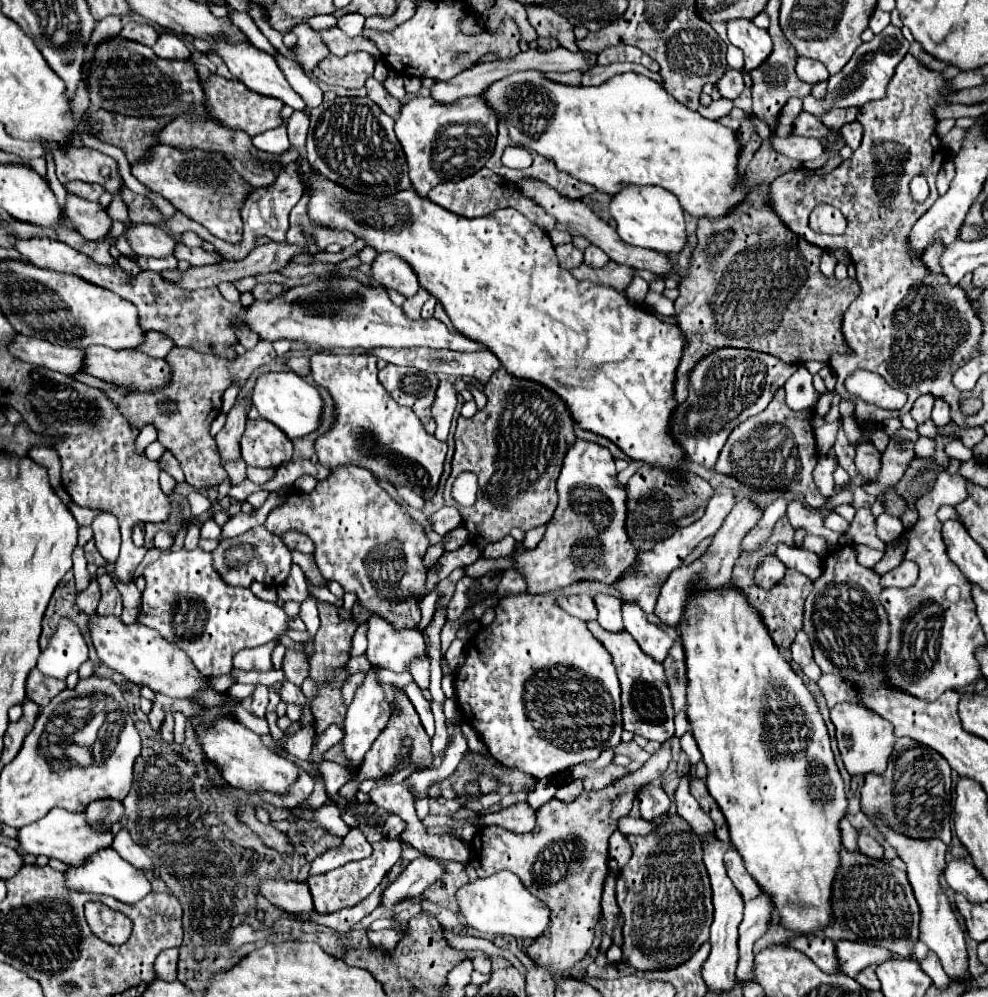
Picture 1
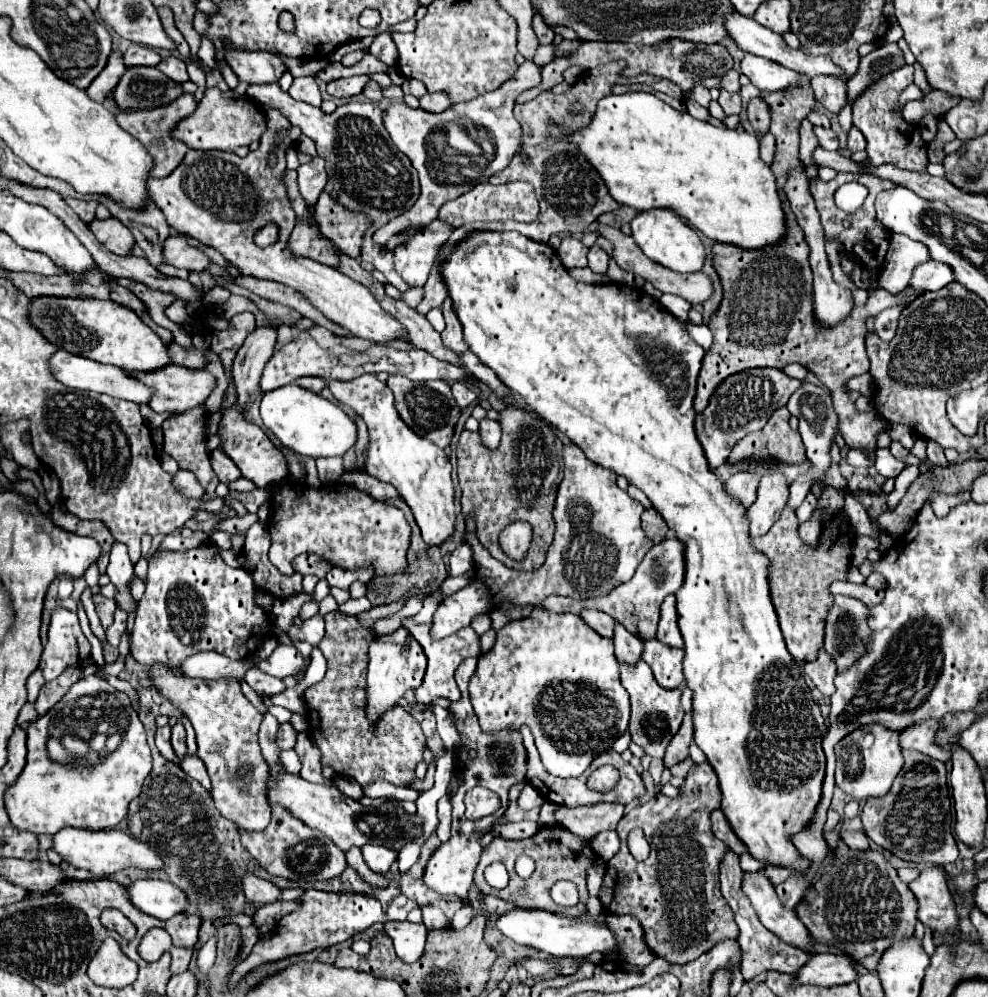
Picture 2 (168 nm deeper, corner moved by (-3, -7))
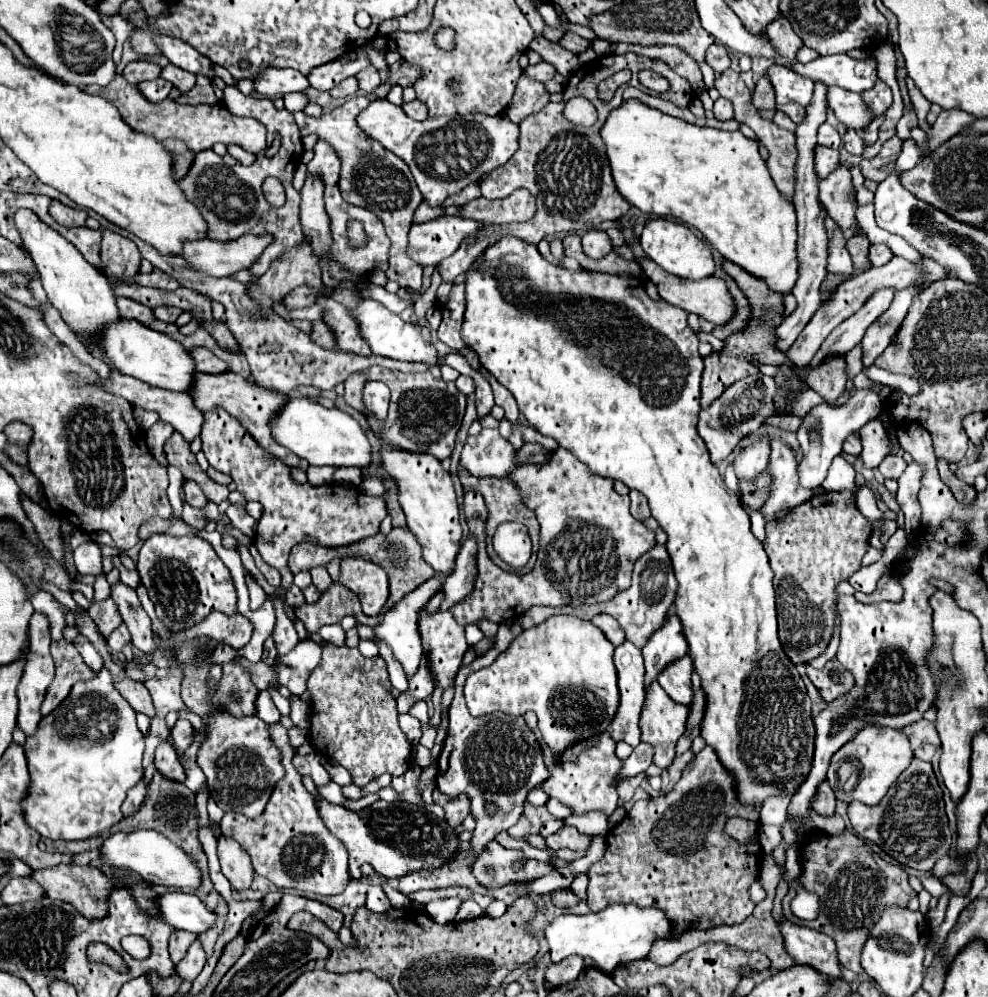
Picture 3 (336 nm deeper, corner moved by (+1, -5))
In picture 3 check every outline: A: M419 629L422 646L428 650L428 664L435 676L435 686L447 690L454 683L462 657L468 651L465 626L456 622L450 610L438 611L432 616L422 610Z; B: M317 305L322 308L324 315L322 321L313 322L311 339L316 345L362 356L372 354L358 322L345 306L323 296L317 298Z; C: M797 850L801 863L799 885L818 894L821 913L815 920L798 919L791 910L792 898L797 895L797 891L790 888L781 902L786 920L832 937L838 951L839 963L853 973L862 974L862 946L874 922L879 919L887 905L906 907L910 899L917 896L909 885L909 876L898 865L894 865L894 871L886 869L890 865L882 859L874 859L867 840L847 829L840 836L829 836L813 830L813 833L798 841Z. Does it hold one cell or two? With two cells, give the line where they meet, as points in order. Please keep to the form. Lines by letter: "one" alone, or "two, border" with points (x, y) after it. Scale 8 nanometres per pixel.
A: one
B: two, border (324, 320), (334, 334), (334, 341), (337, 347)
C: one

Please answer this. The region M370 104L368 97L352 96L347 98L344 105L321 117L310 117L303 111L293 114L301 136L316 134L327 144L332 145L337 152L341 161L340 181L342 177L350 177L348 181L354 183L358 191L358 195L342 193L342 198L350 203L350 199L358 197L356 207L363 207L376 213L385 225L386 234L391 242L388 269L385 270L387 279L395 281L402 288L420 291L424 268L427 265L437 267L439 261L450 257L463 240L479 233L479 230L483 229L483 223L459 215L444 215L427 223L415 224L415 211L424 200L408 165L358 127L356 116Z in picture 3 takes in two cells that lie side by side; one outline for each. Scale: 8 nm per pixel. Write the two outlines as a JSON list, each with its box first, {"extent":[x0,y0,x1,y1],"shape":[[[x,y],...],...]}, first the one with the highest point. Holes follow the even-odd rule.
[{"extent":[293,96,424,291],"shape":[[[352,96],[352,98],[347,98],[344,105],[321,115],[321,117],[310,117],[305,115],[303,111],[293,114],[301,136],[316,134],[327,144],[332,145],[337,152],[341,161],[340,181],[342,181],[342,177],[350,177],[348,181],[354,183],[354,187],[358,191],[358,195],[344,195],[342,193],[342,198],[350,203],[350,199],[358,197],[356,207],[363,207],[376,213],[385,225],[386,234],[391,242],[387,262],[388,269],[385,270],[387,279],[395,281],[402,288],[420,291],[423,284],[424,267],[417,261],[411,260],[407,253],[407,245],[411,225],[415,224],[415,211],[424,201],[423,195],[418,190],[414,176],[406,162],[394,155],[392,151],[382,147],[378,141],[369,137],[358,127],[356,116],[370,104],[368,97]]]},{"extent":[407,215,482,268],"shape":[[[444,215],[437,219],[431,219],[427,223],[412,224],[407,245],[408,256],[411,257],[411,260],[423,265],[424,268],[427,265],[437,267],[439,261],[450,257],[450,254],[453,254],[459,248],[463,240],[472,237],[475,233],[479,233],[479,230],[482,229],[482,222],[473,221],[459,215]]]}]

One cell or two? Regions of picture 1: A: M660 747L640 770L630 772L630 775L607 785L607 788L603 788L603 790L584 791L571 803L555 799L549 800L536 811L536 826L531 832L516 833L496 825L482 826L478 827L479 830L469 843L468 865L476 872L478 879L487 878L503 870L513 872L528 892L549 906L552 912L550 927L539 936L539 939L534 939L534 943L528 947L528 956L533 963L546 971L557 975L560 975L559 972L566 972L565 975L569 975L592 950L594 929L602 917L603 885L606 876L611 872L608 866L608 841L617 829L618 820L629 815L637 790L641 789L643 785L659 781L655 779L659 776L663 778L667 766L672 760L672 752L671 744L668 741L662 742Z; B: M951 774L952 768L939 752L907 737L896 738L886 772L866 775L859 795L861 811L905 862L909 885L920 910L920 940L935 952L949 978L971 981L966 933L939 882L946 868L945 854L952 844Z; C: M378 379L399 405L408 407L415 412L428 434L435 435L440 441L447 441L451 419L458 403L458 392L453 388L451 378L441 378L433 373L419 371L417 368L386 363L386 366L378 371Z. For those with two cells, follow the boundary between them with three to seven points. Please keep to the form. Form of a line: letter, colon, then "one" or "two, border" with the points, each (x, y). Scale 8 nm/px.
A: one
B: two, border (871, 820), (880, 818), (889, 828), (908, 837), (938, 838), (947, 847)
C: two, border (441, 378), (435, 392), (434, 402), (430, 408), (430, 413), (435, 423), (434, 434)

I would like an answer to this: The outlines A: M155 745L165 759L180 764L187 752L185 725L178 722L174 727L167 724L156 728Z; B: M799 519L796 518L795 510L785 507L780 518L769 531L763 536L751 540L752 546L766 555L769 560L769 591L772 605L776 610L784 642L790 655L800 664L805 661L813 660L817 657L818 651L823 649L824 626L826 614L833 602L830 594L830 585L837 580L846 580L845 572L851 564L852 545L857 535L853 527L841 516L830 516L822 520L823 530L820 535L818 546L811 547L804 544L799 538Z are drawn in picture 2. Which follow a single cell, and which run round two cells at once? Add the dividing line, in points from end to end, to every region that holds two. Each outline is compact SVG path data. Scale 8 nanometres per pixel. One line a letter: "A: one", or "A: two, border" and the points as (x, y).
A: two, border (171, 727), (170, 744), (173, 751), (180, 758)
B: one

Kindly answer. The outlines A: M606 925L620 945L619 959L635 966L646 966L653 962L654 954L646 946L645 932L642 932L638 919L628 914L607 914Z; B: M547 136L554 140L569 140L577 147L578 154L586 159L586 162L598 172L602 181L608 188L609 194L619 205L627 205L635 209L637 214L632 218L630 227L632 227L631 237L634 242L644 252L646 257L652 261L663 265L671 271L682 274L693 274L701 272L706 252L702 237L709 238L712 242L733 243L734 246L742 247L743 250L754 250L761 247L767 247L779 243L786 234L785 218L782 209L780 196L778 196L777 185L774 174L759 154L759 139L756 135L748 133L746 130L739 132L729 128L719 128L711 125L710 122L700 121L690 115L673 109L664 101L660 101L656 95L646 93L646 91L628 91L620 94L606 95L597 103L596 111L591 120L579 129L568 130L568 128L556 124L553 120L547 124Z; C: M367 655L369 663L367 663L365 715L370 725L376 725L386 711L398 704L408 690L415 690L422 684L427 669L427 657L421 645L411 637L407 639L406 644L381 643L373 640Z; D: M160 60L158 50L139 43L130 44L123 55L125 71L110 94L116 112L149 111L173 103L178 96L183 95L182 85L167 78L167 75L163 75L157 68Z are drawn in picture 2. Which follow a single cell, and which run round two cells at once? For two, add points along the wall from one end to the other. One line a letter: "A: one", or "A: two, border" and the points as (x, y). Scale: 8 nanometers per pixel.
A: one
B: two, border (637, 212), (647, 207), (669, 207), (702, 236)
C: one
D: two, border (125, 66), (141, 65), (156, 66)

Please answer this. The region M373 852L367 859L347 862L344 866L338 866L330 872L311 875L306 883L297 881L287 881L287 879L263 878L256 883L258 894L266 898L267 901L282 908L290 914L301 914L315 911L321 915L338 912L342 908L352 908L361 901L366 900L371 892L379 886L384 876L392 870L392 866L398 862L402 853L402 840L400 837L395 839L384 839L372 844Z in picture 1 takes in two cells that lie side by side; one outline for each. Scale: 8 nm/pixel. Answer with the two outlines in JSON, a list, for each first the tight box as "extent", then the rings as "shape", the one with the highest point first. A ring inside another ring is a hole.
[{"extent":[306,837,402,915],"shape":[[[400,837],[395,839],[384,839],[372,844],[373,852],[367,859],[355,860],[347,862],[344,866],[338,866],[330,872],[311,875],[306,880],[311,891],[314,911],[324,915],[338,912],[342,908],[352,908],[361,901],[366,900],[371,892],[379,886],[384,876],[388,875],[392,870],[392,866],[398,862],[402,853],[402,840]]]},{"extent":[256,878,314,914],"shape":[[[263,878],[256,883],[258,894],[267,901],[290,914],[314,911],[311,891],[307,883],[287,881],[287,879]]]}]

